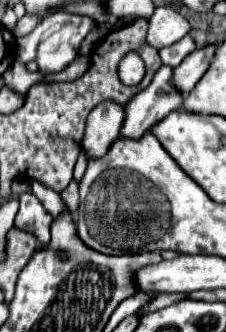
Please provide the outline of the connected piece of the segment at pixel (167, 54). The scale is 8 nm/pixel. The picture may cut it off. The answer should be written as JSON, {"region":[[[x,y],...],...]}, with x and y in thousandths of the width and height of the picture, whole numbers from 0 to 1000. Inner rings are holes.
{"region":[[[814,108],[796,127],[743,139],[743,145],[717,145],[708,151],[708,175],[717,175],[717,193],[743,193],[761,205],[779,205],[850,151],[858,151],[858,120],[841,108]]]}

